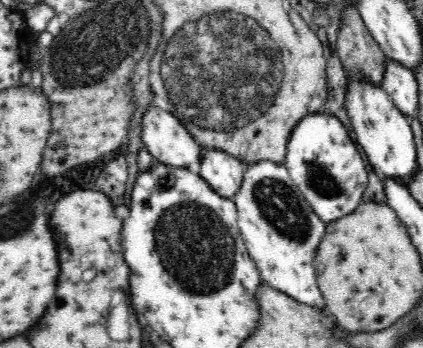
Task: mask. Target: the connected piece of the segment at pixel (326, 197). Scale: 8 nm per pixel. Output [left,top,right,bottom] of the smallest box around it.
[285,110,368,223]

